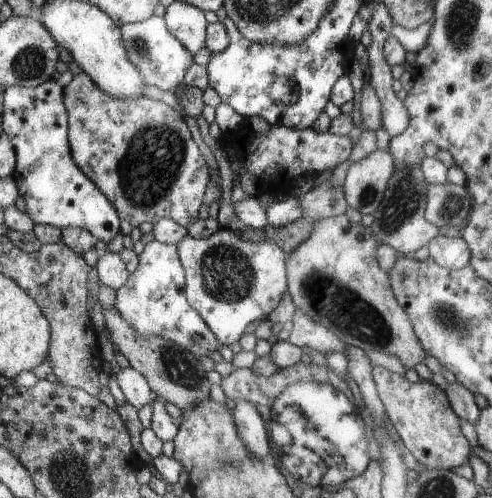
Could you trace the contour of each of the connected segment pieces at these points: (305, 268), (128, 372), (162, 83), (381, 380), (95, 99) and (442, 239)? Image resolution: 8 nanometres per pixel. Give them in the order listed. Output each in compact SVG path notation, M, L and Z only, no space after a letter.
M346 214L317 220L313 223L309 239L289 254L288 294L293 298L300 312L304 312L318 324L322 324L323 328L344 340L346 345L365 352L377 350L384 354L398 356L408 371L415 369L417 364L421 364L426 354L408 312L400 302L396 302L396 297L392 294L389 274L378 266L376 239L371 227L364 228L360 223L352 224Z
M120 368L120 372L116 374L116 380L126 397L126 402L138 411L158 398L146 378L134 368Z
M152 15L142 22L122 24L120 27L129 59L141 71L145 84L175 92L185 78L186 70L192 67L192 53L169 31L166 20Z
M374 367L372 376L386 415L406 449L426 469L452 470L468 463L470 444L460 432L460 420L449 398L430 381L412 383L386 368Z
M86 73L74 75L64 88L64 102L68 112L68 142L70 156L76 166L94 180L98 190L110 199L118 216L133 227L142 222L155 225L160 219L170 219L183 227L196 222L206 184L210 182L208 164L200 148L190 136L190 130L180 111L143 94L139 97L118 99L105 93Z
M438 234L429 243L429 256L447 269L461 269L470 262L471 252L462 237Z

